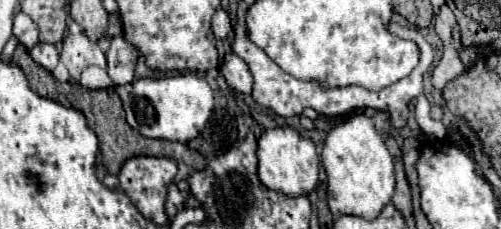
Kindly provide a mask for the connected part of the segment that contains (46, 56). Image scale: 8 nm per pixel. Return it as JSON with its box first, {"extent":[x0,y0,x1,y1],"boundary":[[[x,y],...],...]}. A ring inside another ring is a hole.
{"extent":[30,42,60,70],"boundary":[[[38,42],[32,50],[30,50],[30,56],[40,64],[44,66],[46,70],[54,70],[60,56],[58,56],[58,50],[54,44],[44,44],[44,42]]]}

